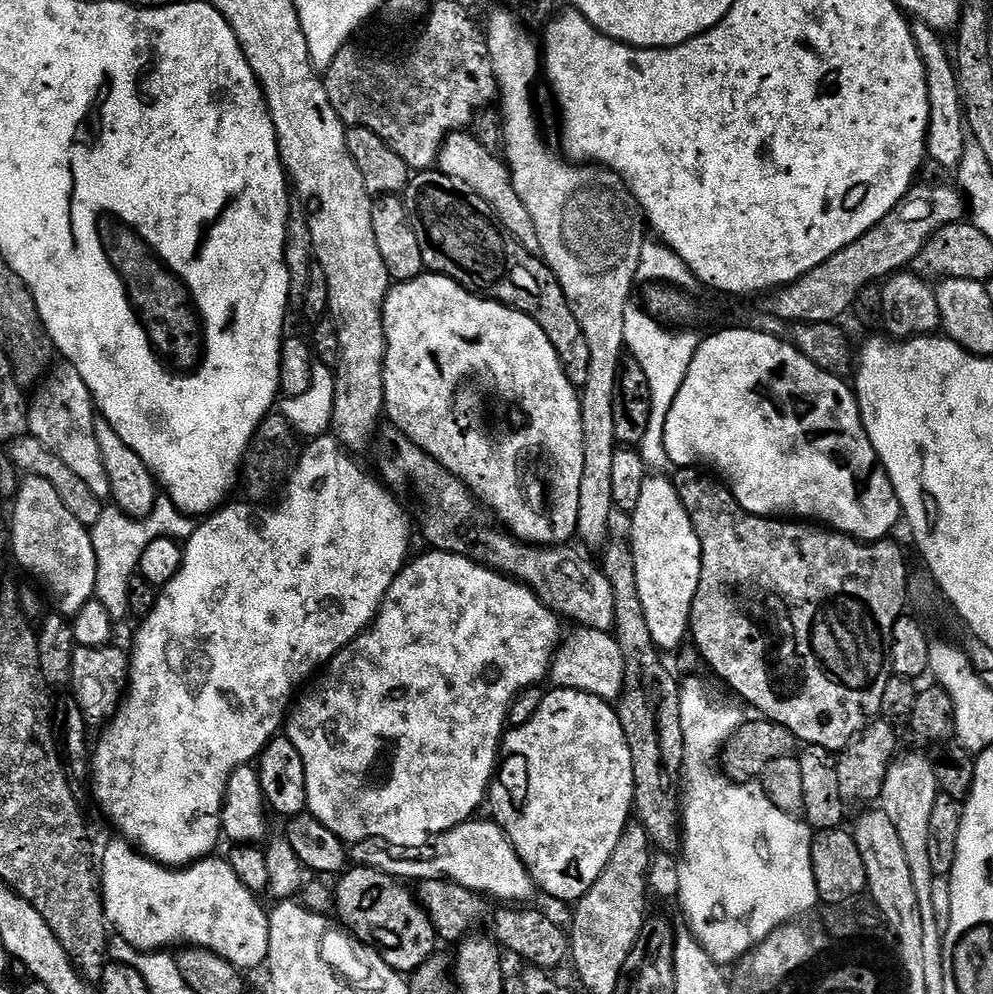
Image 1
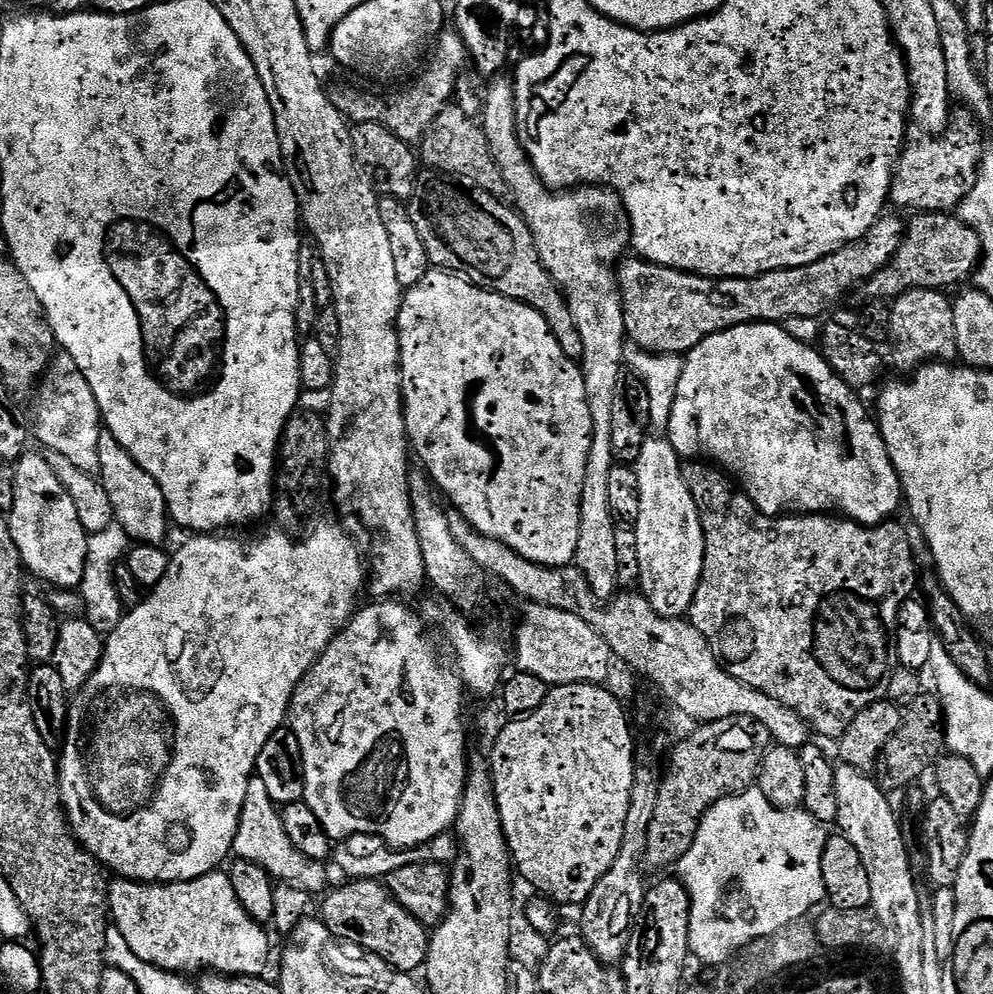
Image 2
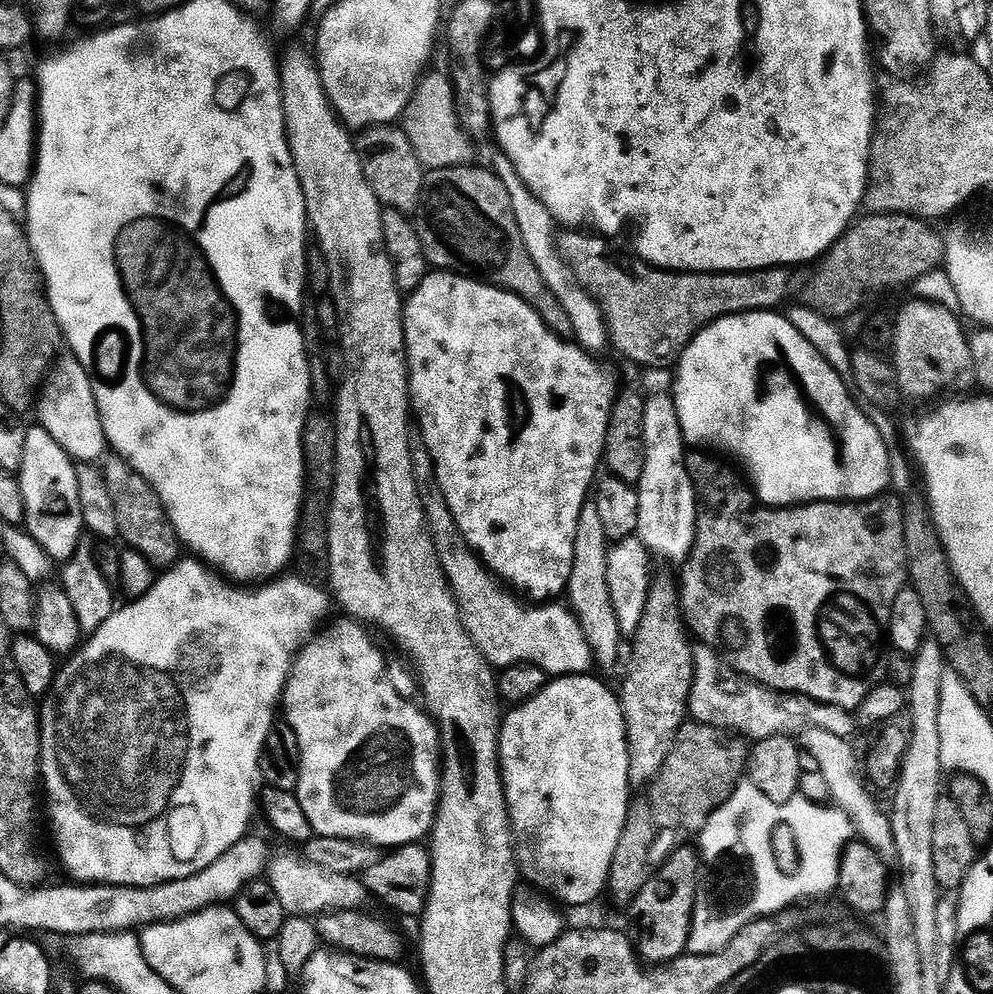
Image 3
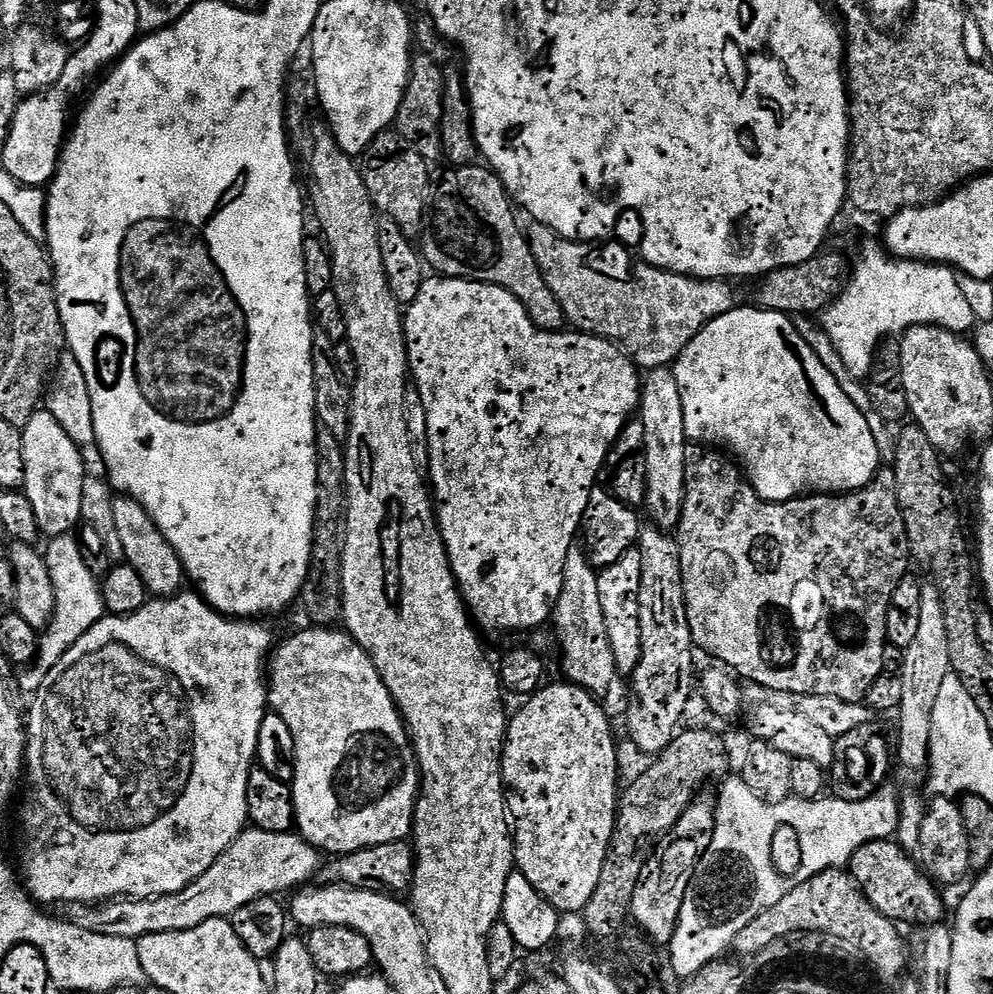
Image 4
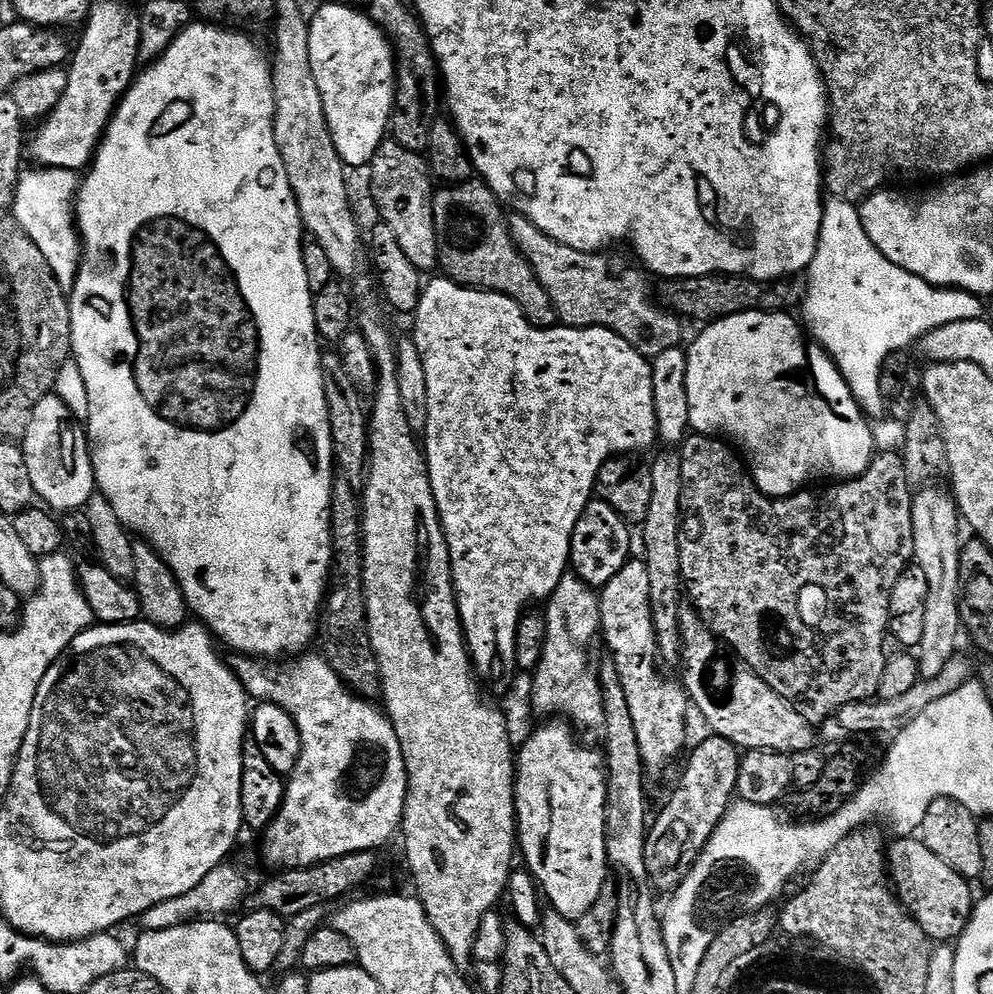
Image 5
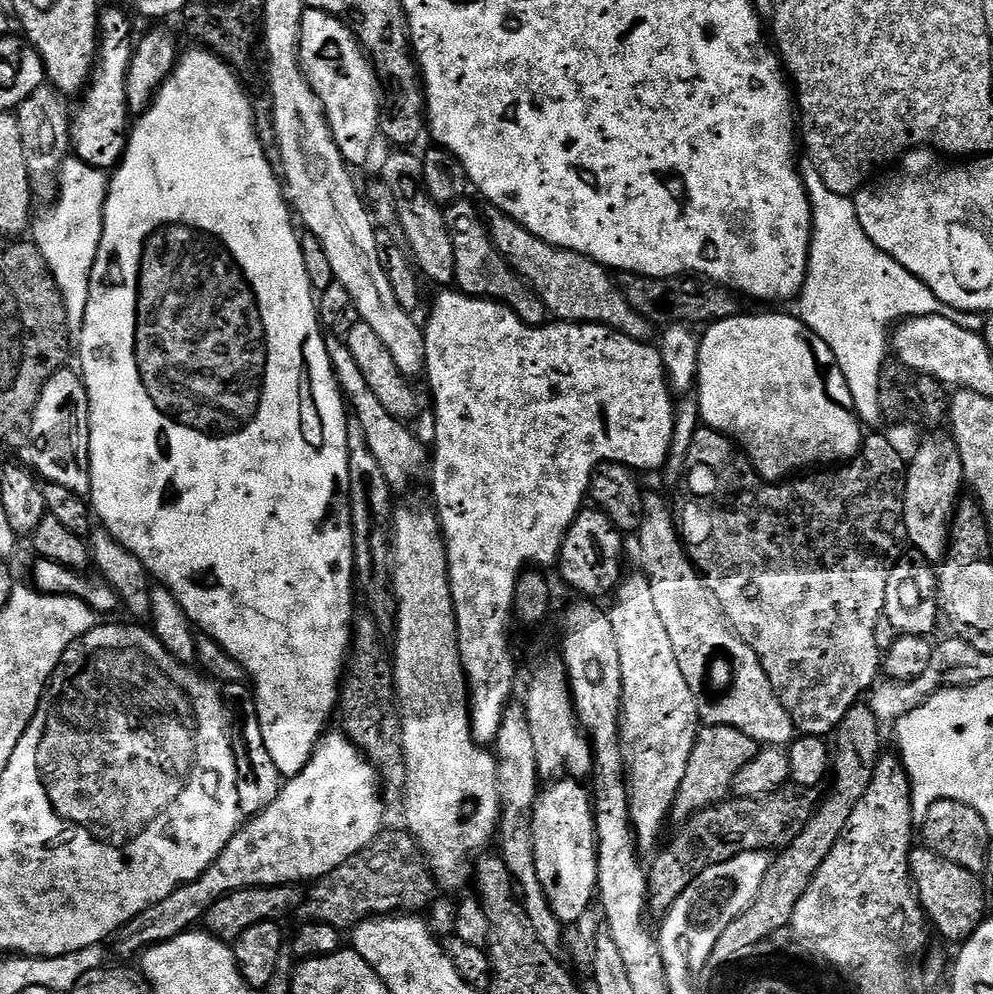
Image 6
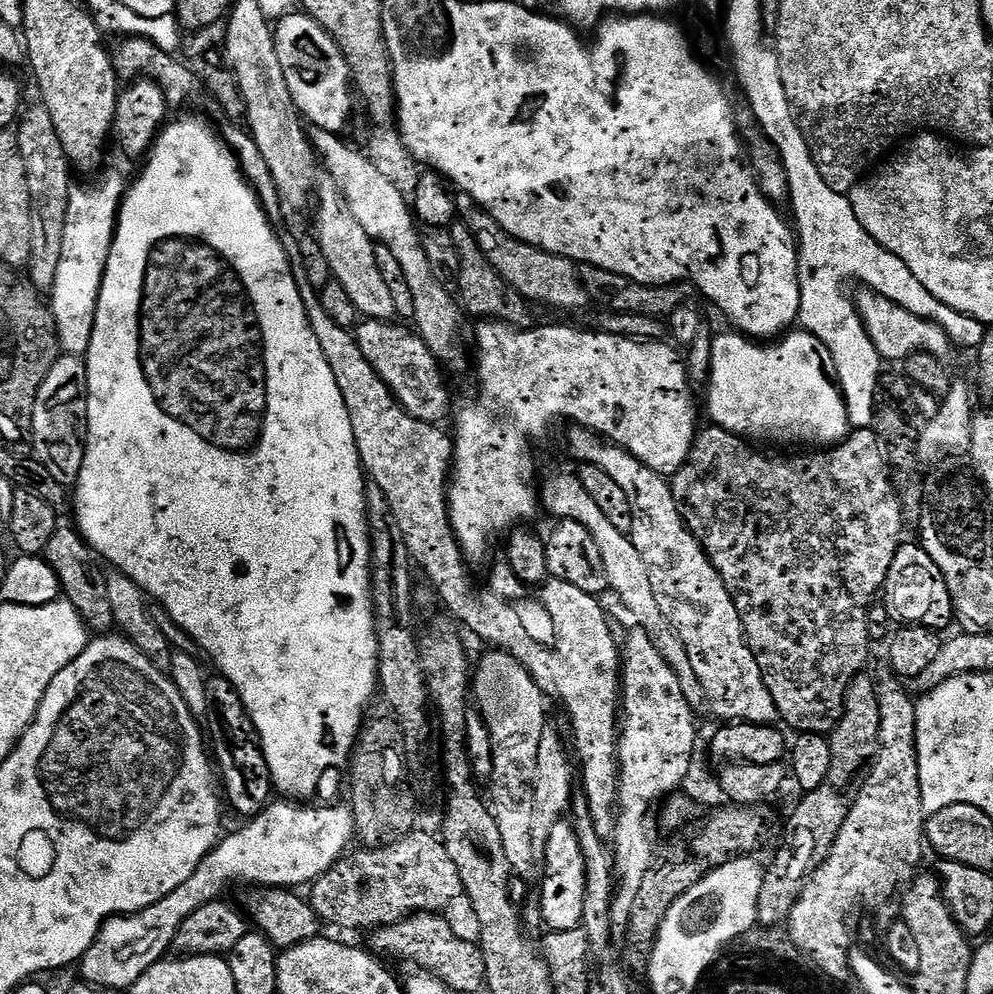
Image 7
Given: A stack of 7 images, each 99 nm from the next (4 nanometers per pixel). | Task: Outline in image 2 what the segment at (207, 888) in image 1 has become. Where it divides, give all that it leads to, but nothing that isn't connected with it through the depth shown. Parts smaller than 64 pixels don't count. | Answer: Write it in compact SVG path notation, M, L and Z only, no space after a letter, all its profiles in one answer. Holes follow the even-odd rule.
M227 871L208 872L204 876L199 876L197 880L181 880L179 884L146 884L123 878L113 879L108 889L108 911L111 923L121 932L121 936L128 944L130 952L133 952L138 958L142 958L142 962L153 964L156 968L177 974L192 974L188 972L198 972L197 974L200 974L207 970L209 973L219 973L221 976L263 977L265 975L264 967L268 964L268 936L264 933L266 931L265 925L253 920L243 908L234 892L234 886Z

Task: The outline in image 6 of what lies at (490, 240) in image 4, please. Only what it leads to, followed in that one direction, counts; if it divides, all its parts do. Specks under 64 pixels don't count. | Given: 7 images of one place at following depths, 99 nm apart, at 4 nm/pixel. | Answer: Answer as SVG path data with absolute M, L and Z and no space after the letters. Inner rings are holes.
M465 198L444 208L446 230L450 230L450 243L454 246L455 287L467 296L479 296L481 300L495 300L498 304L505 304L510 311L518 314L524 324L532 328L543 328L550 320L547 306L496 249L481 209L476 209L470 201Z

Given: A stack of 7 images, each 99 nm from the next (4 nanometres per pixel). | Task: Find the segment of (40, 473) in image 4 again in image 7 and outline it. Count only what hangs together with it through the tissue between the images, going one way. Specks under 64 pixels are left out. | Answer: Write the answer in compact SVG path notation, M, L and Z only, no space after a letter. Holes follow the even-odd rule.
M63 353L58 356L54 366L47 372L46 378L42 382L42 386L39 387L39 392L36 395L34 418L32 419L32 435L30 444L33 444L34 450L32 450L35 459L40 460L50 474L54 475L54 478L58 482L72 486L75 485L77 478L80 476L82 462L84 461L84 446L87 443L88 434L88 367L87 363L79 356L73 356L73 354Z

